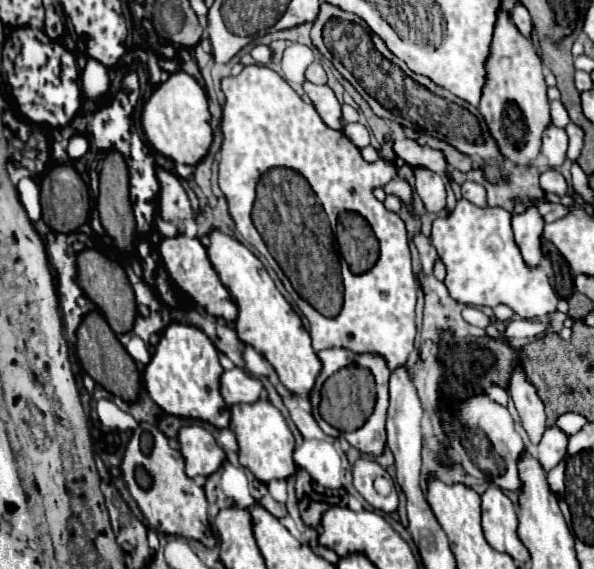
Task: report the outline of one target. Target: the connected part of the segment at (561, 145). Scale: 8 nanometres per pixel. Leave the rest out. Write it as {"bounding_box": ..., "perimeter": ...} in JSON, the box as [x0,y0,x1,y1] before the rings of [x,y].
{"bounding_box":[541,125,567,167],"perimeter":[[[549,125],[543,133],[543,147],[541,153],[547,157],[549,167],[561,167],[567,159],[567,133],[555,125]]]}

